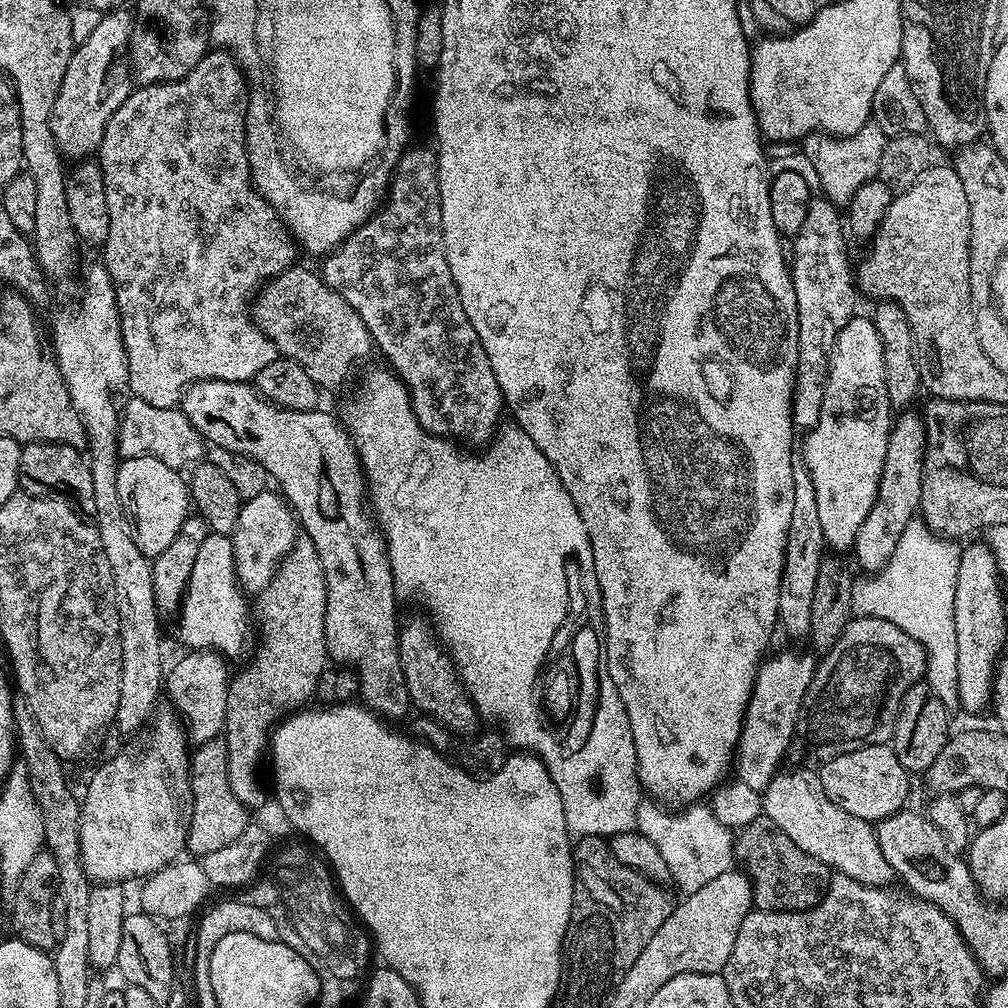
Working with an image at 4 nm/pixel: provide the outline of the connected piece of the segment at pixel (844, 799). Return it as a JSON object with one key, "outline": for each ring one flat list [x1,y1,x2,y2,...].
{"outline":[[867,744,865,748,825,759,821,764,824,765,819,765,818,771,822,790,826,790,830,802,834,802,834,806,842,806,846,814,875,822,905,807,910,773,902,766,902,762,898,762,888,744]]}

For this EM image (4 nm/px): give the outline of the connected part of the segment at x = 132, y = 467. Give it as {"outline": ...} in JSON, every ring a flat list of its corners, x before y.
{"outline":[[135,456,129,460,121,459,120,467,116,469,116,486,118,502,122,502,122,510,128,516,128,525,138,550,142,550,142,554,149,558,162,554,178,530,182,530,182,522,190,514,185,477,158,458]]}

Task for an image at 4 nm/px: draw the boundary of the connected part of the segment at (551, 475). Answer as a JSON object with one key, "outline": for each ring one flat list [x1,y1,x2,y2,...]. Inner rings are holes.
{"outline":[[381,366,377,372,372,372,360,384,360,389,351,397,354,401,354,410,346,410,346,427,354,428,351,436,356,453,360,455,360,464,364,468,364,479,368,485,370,508,374,513,374,519,380,526,380,532,384,535,388,546,388,561,394,578,397,597,409,596,420,604,428,607,427,615,438,633,438,639,444,645,447,653,460,673,460,681,464,683,464,689,472,699,477,713,488,720,493,720,505,741,513,744,513,749,523,750,537,756,550,770,550,778,554,778,554,786,562,794,562,806,566,814,566,826,573,837,599,836,611,838,619,832,631,832,636,827,636,811,642,799,640,786,640,773,636,770,636,747,634,746,634,734,630,730,630,718,626,715,626,706,622,706,622,698,614,686,614,682,608,682,608,688,602,688,604,680,594,680,588,686,576,686,576,704,570,706,568,714,546,714,540,716,541,701,538,699,538,681,545,675,548,668,548,658,558,656,558,648,554,646,554,640,558,636,558,622,562,616,562,608,579,610,589,604,588,596,584,596,584,576,580,570,592,572,594,568,594,554,590,546,590,538,586,534,586,526,578,514,578,506,574,506,574,498,562,486,554,466,534,446,534,438,526,434,519,424,508,422,497,431,490,443,483,449,481,456,467,456,465,449,459,443,443,436,432,436,428,432,356,432,356,422,360,414,384,414,382,410,400,410,402,414,396,414,396,426,404,426,404,414,414,414,412,399,408,396,408,387,403,384,399,376,387,367],[542,720,558,722,558,728,544,728]]}

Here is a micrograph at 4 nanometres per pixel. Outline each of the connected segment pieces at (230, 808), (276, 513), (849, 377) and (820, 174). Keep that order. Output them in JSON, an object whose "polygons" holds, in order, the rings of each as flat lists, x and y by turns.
{"polygons":[[[224,739,207,740,191,753,190,790,194,806,186,848,193,857,203,858,206,854,214,854,214,850,222,850,222,846,230,846,230,842,234,842,234,838,238,838,238,834,242,834,242,830,246,830,250,823,249,809,238,802,238,798,234,798,234,790,230,790]],[[269,490,240,505,236,528,230,533,234,546,236,581,248,594,259,594,274,578,278,566,294,546,298,535,298,521,283,495]],[[853,315,852,319,846,322,846,326,842,326,842,330,838,330,838,334,834,338,832,352,828,355,828,381,826,382,826,398,822,398,822,414,818,414,818,422,805,435,808,437,804,440,804,457,802,457,802,463,808,469,810,478,814,482,814,495,818,497,818,518,822,522,825,545,829,549,837,548,835,551,840,554,844,554,847,548,849,551,855,545,858,538,858,529,862,526,862,522,866,522,866,514,870,514,870,510,874,506,874,498,878,494,878,482,882,478,882,466,886,462,888,431,892,428,894,419,894,410,890,407,886,398,885,378,886,370,882,362,882,338,878,338,878,330,874,326,874,322,867,315]],[[871,122,864,124,862,130,854,135,833,137,823,133,812,133,802,141,804,156,825,192,825,197,838,206,845,205,866,181,879,175,882,150,888,138,884,131]]]}

